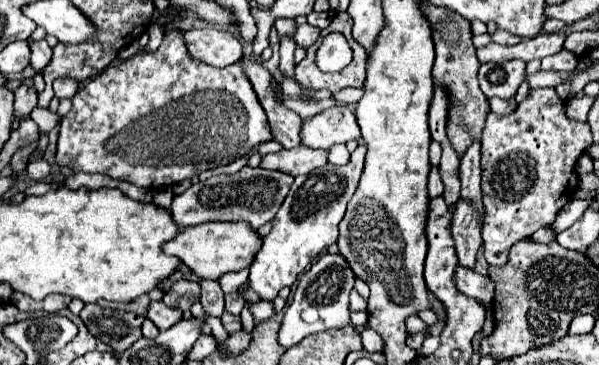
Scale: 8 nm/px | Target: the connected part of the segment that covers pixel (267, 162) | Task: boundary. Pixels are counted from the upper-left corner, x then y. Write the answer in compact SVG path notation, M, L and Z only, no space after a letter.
M299 144L299 148L291 150L283 148L281 152L263 156L261 166L267 170L279 170L291 176L299 176L299 174L311 174L313 170L325 166L327 156L329 156L327 150L315 150L305 144Z

